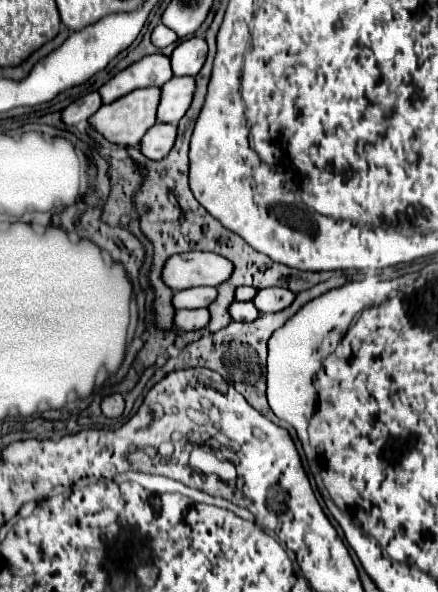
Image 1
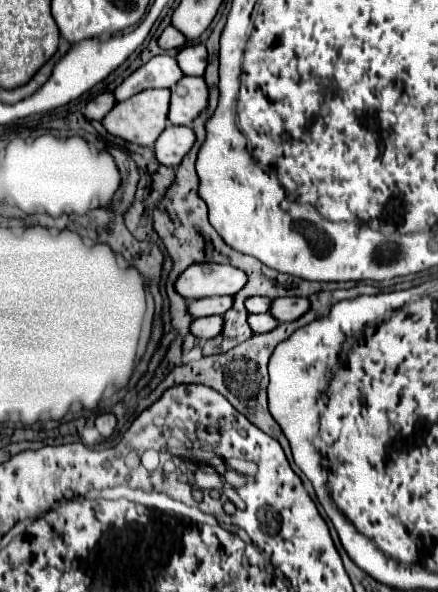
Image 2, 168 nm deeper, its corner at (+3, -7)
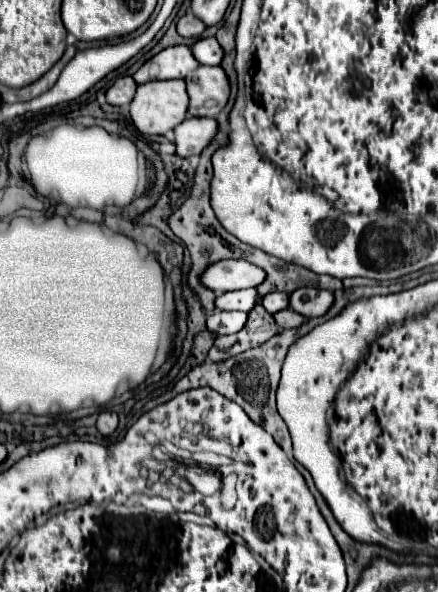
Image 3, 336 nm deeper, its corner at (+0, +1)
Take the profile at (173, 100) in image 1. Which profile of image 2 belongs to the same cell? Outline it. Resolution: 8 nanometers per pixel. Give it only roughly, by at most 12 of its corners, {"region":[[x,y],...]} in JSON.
{"region":[[203,77],[171,87],[169,121],[191,125],[207,109]]}

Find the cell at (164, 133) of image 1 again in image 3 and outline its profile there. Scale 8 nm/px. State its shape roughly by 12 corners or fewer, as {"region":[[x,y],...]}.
{"region":[[188,117],[174,127],[178,157],[214,139],[216,119]]}

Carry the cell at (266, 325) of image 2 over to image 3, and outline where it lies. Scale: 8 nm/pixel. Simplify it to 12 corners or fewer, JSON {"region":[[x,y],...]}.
{"region":[[292,309],[274,313],[280,329],[296,329],[306,319]]}

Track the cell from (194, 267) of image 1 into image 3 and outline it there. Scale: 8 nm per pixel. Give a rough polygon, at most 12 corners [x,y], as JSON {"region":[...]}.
{"region":[[248,261],[208,265],[200,281],[216,295],[256,287],[266,273]]}

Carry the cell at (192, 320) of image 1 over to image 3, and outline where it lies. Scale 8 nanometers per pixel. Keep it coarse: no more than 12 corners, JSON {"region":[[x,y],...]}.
{"region":[[216,311],[206,327],[230,335],[244,327],[244,311]]}

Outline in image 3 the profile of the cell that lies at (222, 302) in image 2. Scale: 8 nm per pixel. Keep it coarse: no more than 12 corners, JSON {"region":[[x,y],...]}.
{"region":[[256,289],[222,293],[216,309],[250,311],[258,303]]}

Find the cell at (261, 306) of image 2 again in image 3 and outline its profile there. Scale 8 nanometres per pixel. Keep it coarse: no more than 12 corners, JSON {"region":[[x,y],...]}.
{"region":[[270,293],[262,297],[262,307],[276,313],[288,307],[288,293]]}

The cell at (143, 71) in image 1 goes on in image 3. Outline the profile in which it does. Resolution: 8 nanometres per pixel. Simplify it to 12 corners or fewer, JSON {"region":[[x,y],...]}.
{"region":[[166,47],[132,77],[186,79],[198,69],[190,47]]}

